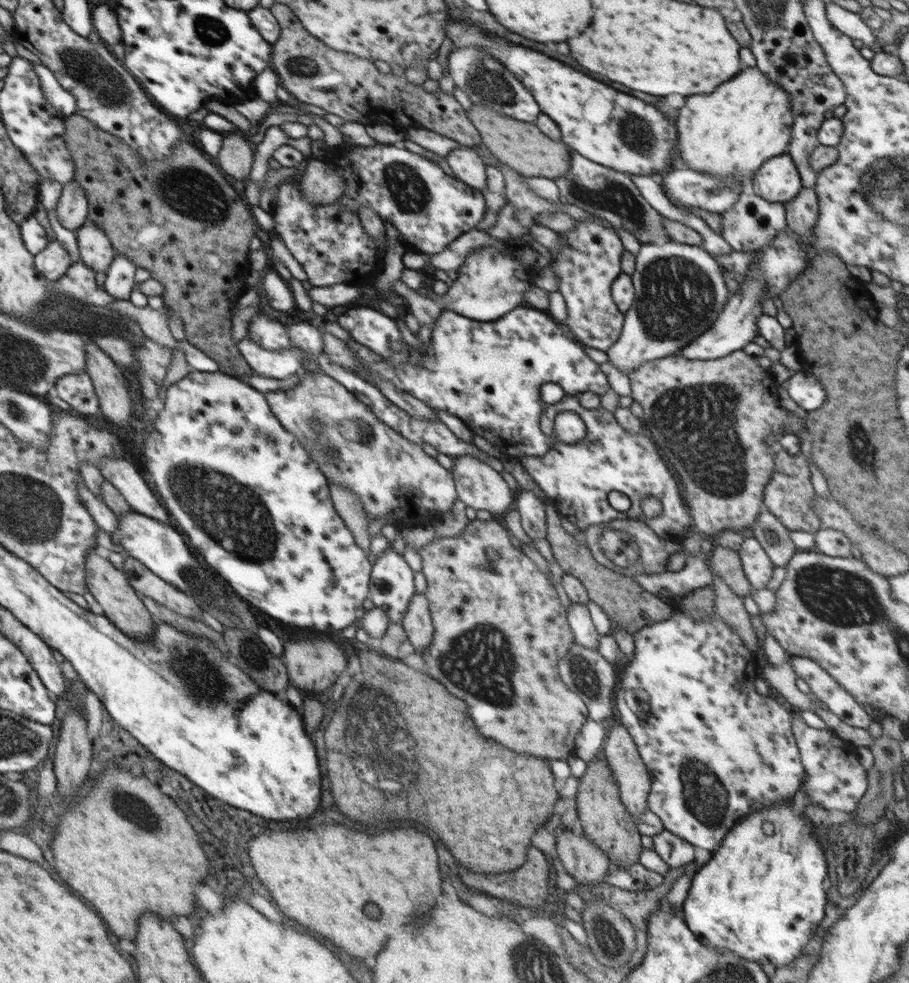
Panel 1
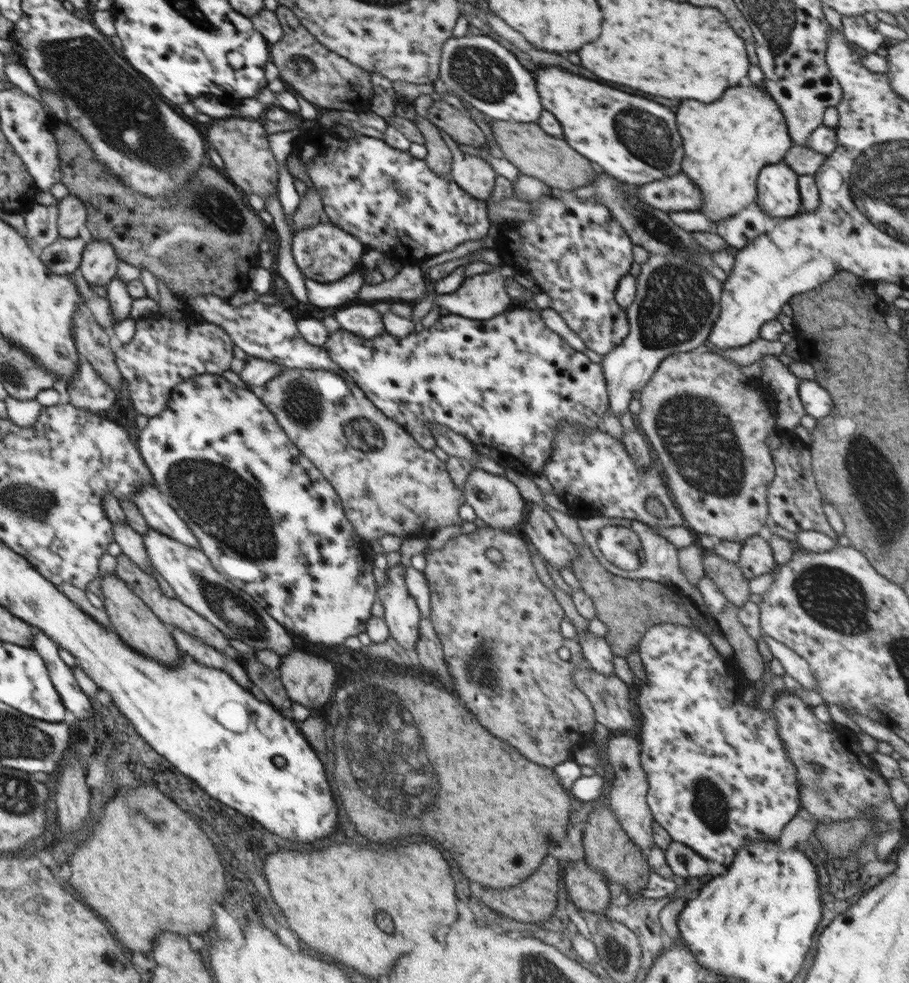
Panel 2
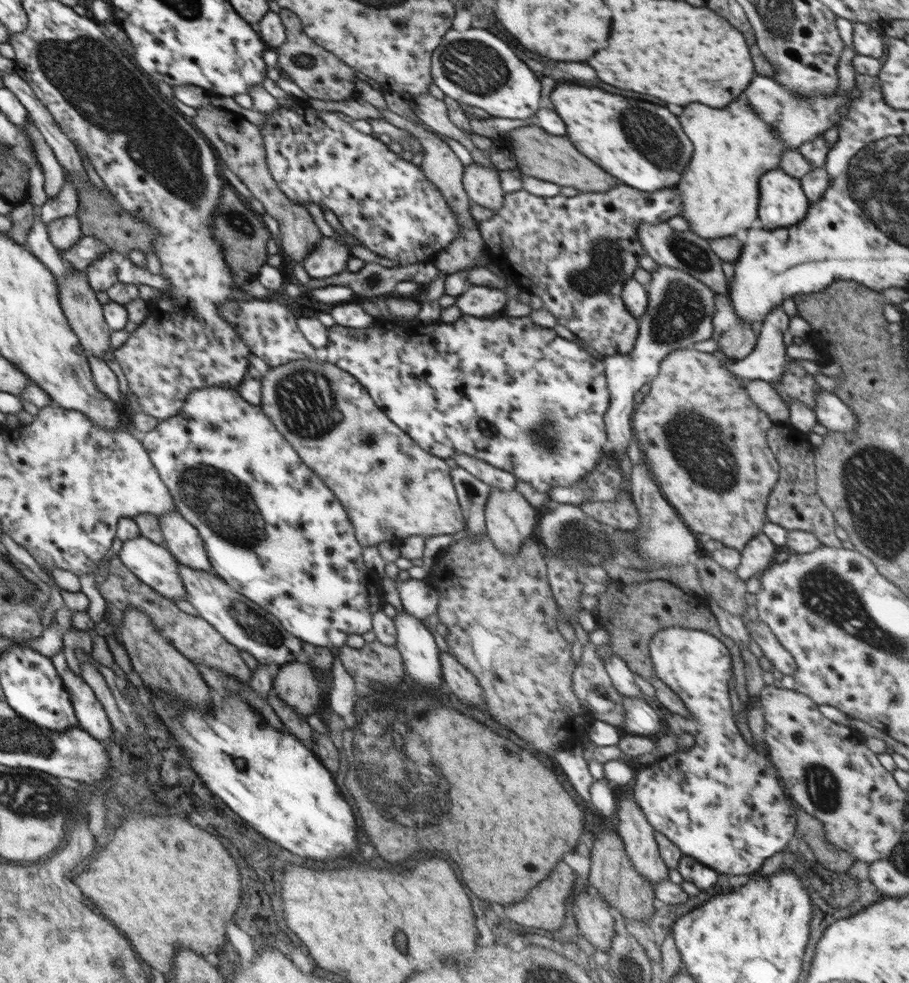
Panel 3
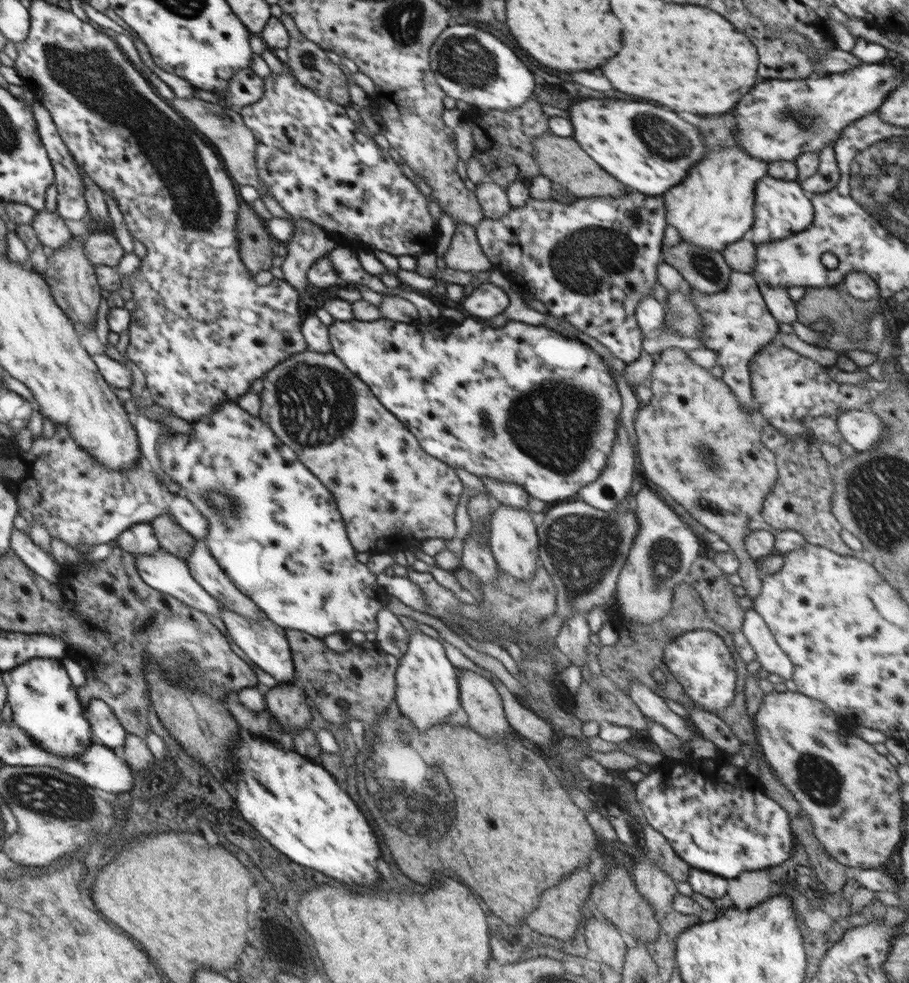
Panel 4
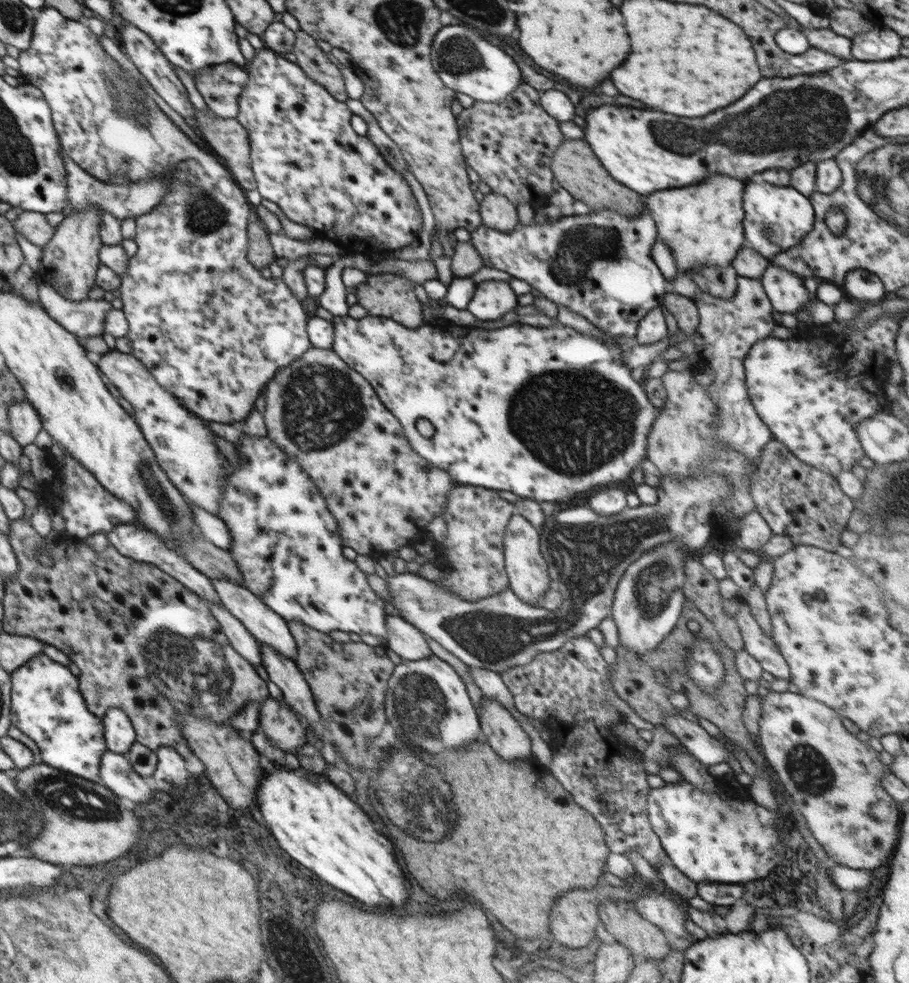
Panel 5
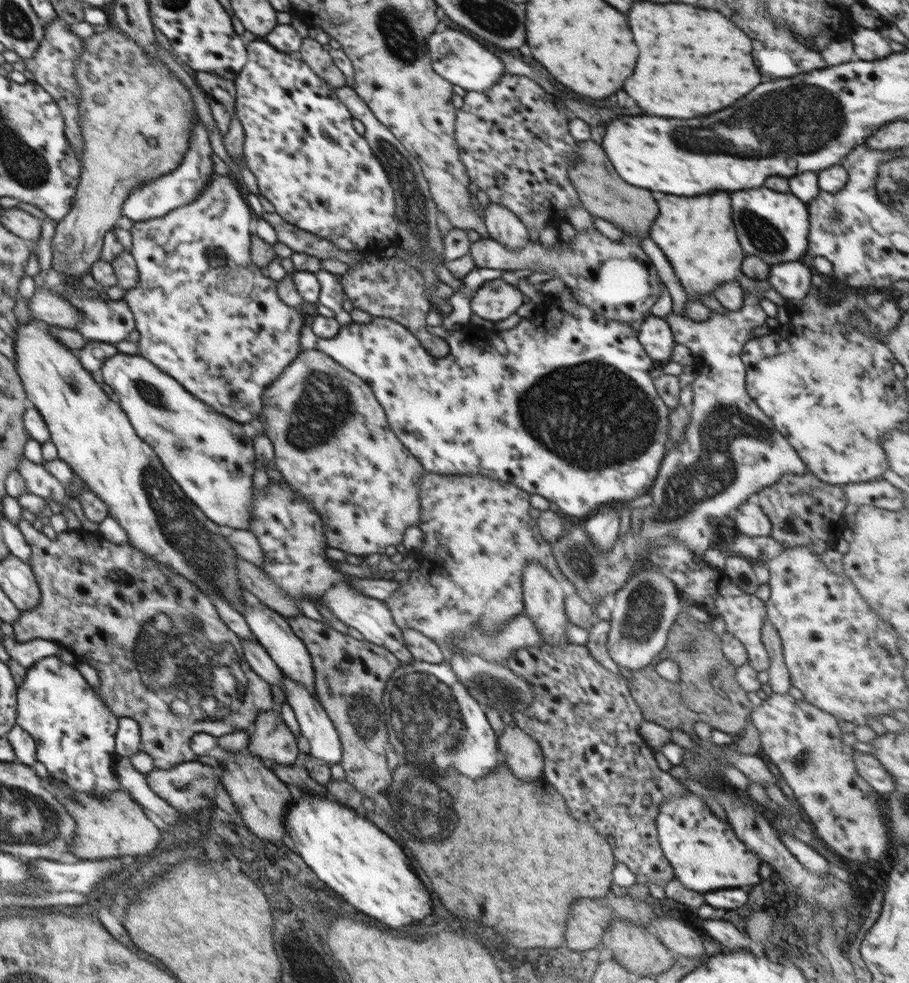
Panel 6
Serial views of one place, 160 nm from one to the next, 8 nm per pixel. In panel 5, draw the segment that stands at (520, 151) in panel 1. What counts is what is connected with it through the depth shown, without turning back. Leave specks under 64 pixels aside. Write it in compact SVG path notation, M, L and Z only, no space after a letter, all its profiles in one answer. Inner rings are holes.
M584 139L562 141L552 155L551 169L554 178L561 184L560 188L568 191L574 199L584 202L593 212L600 212L607 208L628 217L638 216L643 210L644 198L638 192L626 188L623 184L618 184Z

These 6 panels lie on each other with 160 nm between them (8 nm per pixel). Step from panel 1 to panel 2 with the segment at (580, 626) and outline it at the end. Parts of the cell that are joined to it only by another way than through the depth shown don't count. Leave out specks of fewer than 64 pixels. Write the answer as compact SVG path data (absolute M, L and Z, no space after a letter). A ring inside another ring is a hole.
M589 629L578 632L576 639L581 644L584 658L591 664L591 668L602 675L615 675L614 653L604 637L594 636Z

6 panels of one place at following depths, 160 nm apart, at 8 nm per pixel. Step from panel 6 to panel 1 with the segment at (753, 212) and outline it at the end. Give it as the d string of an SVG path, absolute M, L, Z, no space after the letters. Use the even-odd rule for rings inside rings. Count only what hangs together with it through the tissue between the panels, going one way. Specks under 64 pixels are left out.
M788 152L769 158L755 172L748 190L778 205L793 200L802 189L801 176Z

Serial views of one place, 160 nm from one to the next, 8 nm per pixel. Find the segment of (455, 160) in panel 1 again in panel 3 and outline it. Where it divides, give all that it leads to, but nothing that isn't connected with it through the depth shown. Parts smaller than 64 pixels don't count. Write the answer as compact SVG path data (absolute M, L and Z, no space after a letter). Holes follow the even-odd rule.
M472 163L463 170L464 190L471 201L494 212L504 202L499 170Z

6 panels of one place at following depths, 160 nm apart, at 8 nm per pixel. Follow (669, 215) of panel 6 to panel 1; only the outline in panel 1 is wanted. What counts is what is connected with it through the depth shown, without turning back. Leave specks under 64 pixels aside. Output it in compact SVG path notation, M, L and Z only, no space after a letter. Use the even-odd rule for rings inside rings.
M752 66L740 72L732 82L718 86L716 92L704 96L690 96L680 108L677 117L677 142L683 167L711 174L712 176L731 176L739 182L750 185L755 172L769 158L780 156L789 150L791 126L794 122L789 94L780 88L776 81L770 80L760 69Z

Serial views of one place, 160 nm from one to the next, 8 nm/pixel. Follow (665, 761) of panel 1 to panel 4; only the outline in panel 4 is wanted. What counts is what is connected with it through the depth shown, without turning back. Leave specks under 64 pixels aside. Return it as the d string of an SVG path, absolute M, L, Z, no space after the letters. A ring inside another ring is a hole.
M694 630L685 632L682 636L677 636L665 646L663 660L670 669L672 678L684 687L685 693L698 706L708 712L714 712L714 714L718 714L718 712L722 712L722 710L730 706L732 699L735 697L736 665L734 664L732 654L728 651L728 647L715 632ZM721 751L716 758L708 759L714 762L714 772L708 772L708 776L704 758L692 759L686 767L673 767L670 772L656 768L635 787L637 802L648 824L666 838L674 852L692 869L724 878L782 864L792 854L790 850L796 842L789 814L775 800L750 790L748 782L740 782L740 776L744 780L748 776L743 768L728 762L731 757Z

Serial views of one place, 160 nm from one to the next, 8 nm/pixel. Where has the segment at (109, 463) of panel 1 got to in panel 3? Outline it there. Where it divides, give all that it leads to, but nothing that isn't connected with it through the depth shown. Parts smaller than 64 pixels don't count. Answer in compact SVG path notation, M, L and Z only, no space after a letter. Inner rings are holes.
M178 510L157 517L160 532L165 538L164 546L174 555L179 564L218 575L208 560L204 541L198 530L189 524Z

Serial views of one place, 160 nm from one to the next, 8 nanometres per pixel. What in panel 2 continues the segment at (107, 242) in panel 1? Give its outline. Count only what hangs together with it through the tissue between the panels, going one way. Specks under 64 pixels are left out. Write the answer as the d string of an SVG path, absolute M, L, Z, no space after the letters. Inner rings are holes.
M92 240L83 250L78 270L90 285L104 286L117 276L119 258L115 248L104 240Z

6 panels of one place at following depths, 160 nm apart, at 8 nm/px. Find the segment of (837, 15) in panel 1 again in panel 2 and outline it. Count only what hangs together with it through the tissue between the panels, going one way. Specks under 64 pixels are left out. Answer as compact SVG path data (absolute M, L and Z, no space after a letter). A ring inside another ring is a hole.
M863 15L842 16L843 37L868 53L876 53L884 42L884 36L864 19Z

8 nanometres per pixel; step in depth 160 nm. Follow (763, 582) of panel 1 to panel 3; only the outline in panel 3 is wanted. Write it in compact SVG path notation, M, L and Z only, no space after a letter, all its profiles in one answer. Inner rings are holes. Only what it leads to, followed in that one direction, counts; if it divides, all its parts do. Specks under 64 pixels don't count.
M759 533L742 550L740 564L734 572L744 581L761 574L774 564L773 558L778 551L778 546L774 545L770 538Z

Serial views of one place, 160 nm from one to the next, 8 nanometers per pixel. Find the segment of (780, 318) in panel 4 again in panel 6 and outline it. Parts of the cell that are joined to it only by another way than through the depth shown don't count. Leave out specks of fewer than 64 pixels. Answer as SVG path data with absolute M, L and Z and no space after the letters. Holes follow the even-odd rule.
M798 260L772 265L767 278L770 281L770 284L773 286L773 289L778 294L781 294L793 303L794 301L800 300L809 294L811 290L810 278L814 272L815 271L812 267Z

